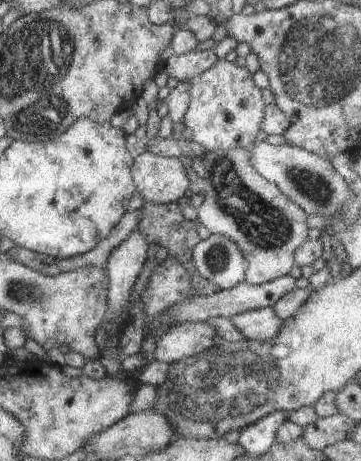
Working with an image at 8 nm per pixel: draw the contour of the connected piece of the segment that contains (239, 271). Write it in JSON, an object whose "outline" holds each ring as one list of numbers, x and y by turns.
{"outline":[[211,234,193,246,193,261,200,276,221,289,231,289,244,281,249,262,234,241]]}

